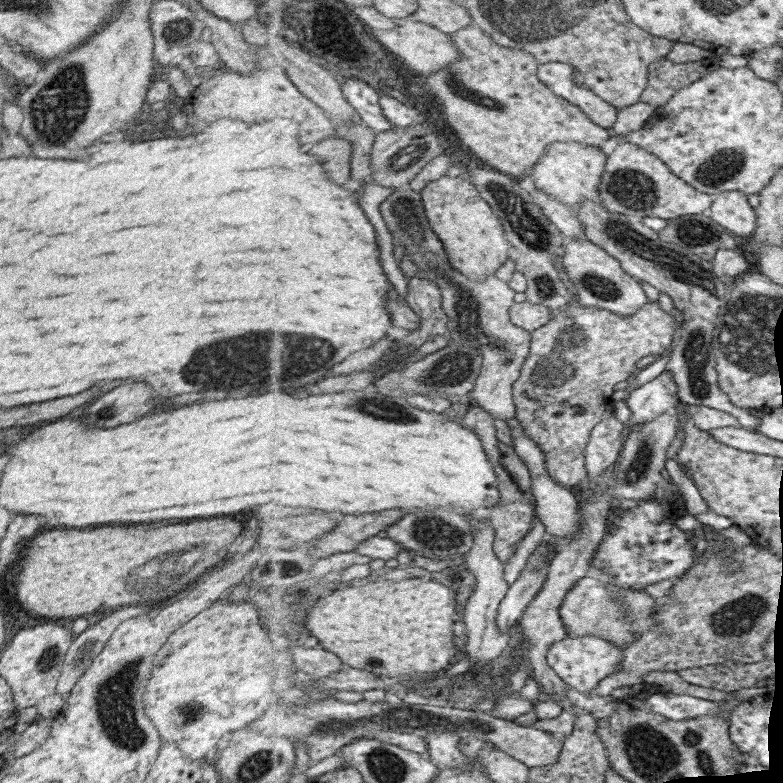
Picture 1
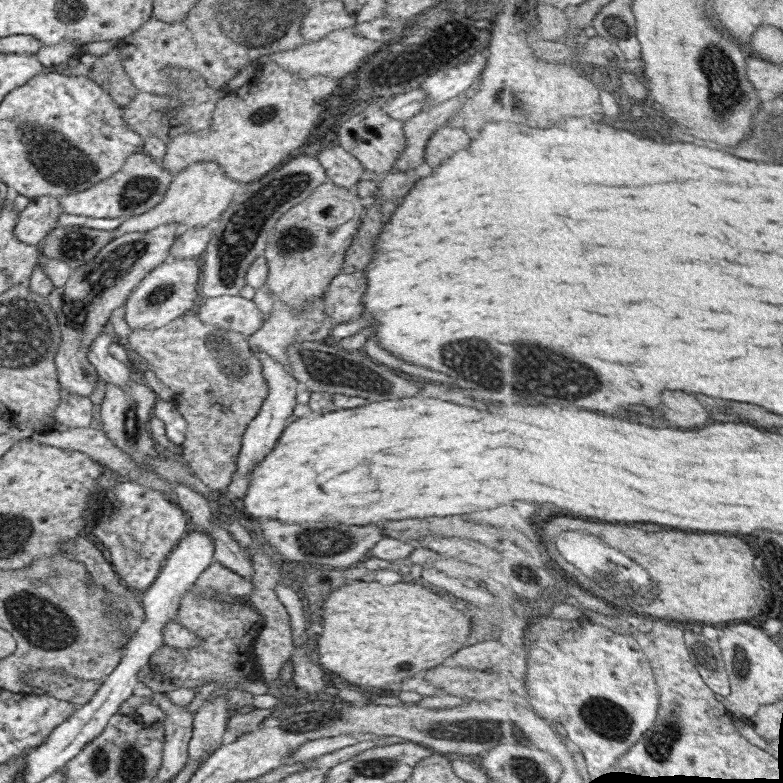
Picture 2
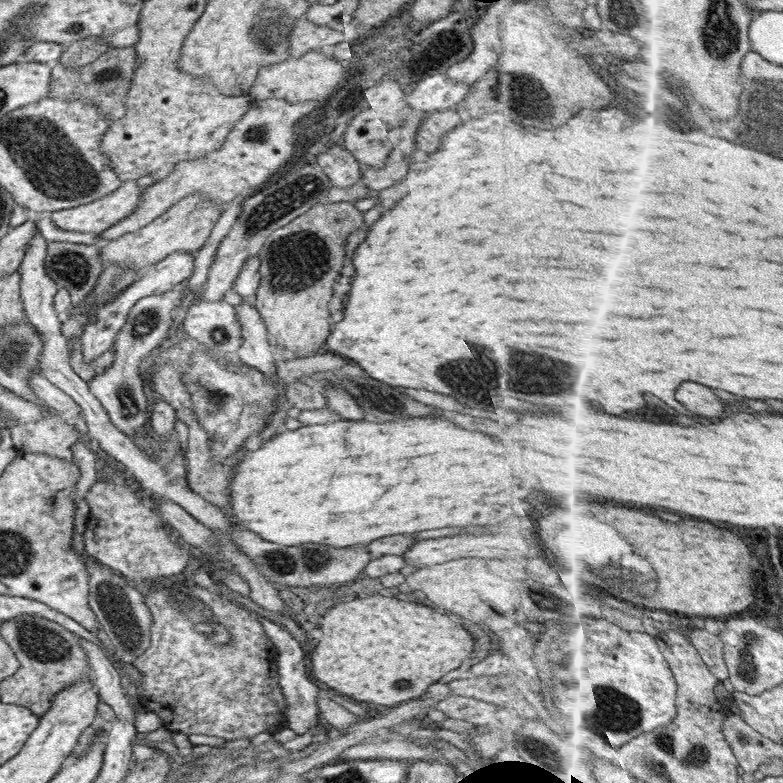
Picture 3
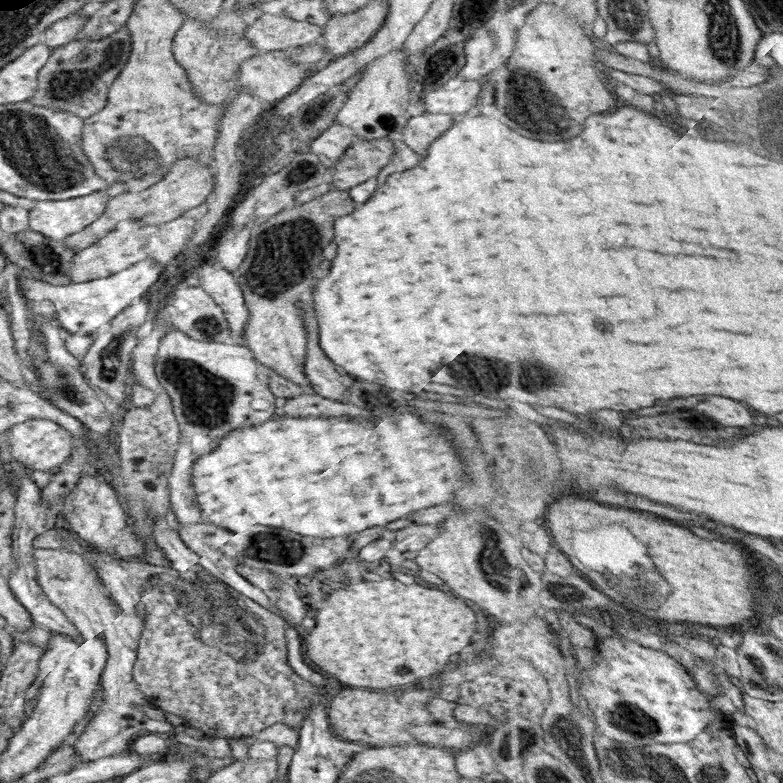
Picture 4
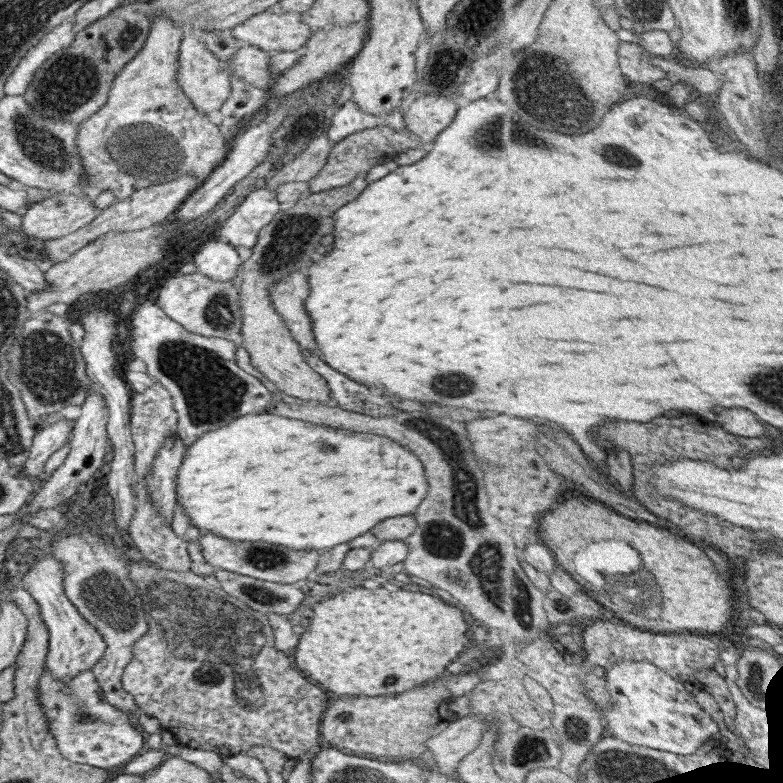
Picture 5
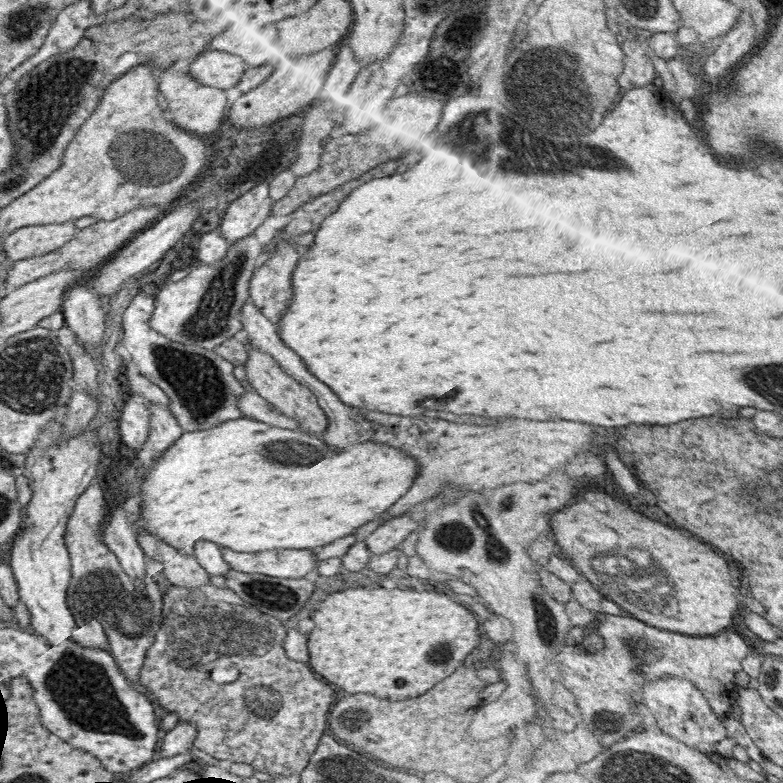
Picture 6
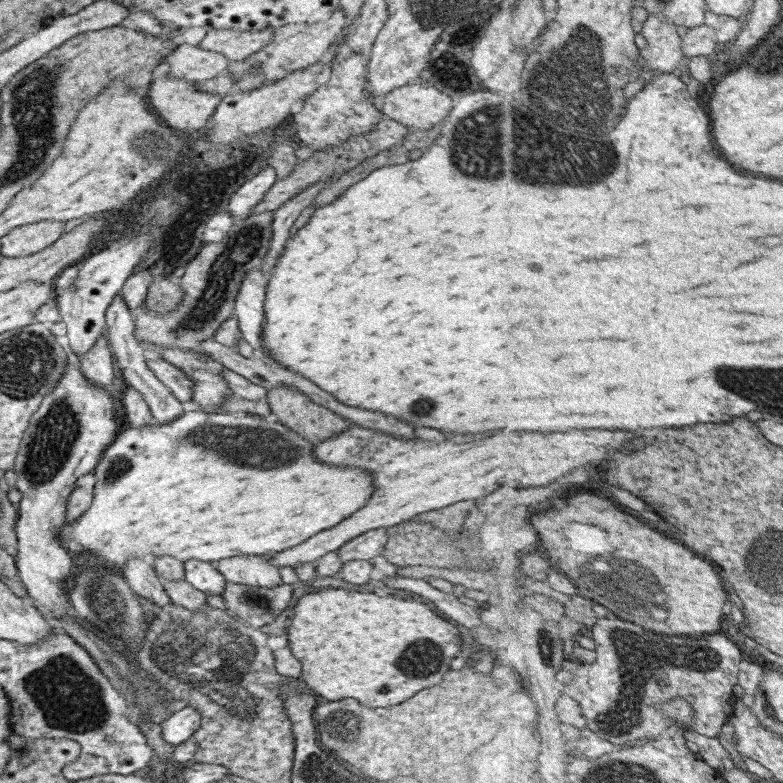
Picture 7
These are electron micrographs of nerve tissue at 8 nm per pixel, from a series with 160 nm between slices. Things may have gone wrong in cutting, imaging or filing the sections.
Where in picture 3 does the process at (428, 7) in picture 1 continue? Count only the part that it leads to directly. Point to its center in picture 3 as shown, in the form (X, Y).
(303, 37)

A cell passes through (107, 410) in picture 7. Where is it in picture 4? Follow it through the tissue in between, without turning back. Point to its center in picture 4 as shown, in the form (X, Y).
(77, 665)

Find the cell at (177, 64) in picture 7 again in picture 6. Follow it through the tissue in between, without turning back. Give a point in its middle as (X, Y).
(215, 70)

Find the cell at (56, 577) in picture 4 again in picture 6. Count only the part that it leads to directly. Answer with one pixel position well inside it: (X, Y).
(103, 601)

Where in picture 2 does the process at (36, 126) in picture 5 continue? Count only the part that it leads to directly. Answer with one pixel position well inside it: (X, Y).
(57, 135)

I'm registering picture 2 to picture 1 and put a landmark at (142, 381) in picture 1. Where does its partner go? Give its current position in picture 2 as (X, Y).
(640, 381)

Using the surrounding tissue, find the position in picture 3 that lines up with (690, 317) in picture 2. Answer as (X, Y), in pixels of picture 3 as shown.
(687, 304)

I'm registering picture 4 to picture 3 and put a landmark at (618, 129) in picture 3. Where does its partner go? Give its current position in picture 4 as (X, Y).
(614, 140)

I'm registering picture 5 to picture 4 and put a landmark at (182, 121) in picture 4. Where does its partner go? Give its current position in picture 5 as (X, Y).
(189, 115)

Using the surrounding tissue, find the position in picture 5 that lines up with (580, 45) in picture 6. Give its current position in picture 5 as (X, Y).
(592, 42)

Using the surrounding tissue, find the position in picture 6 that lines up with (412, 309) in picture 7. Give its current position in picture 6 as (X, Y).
(408, 317)

